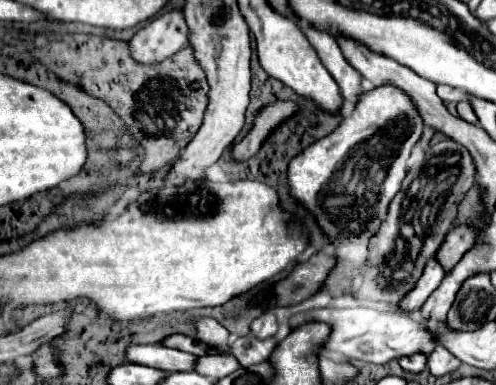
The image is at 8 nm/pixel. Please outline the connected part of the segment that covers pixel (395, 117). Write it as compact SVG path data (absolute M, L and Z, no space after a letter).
M384 84L382 88L372 88L364 92L352 114L346 116L330 136L316 140L314 144L310 144L310 148L306 148L306 152L300 152L298 156L294 156L294 160L290 160L288 168L290 196L296 198L314 216L322 234L334 246L336 266L330 270L328 278L322 284L322 290L326 290L330 296L338 298L348 294L354 284L354 278L368 264L370 238L378 234L382 216L386 216L390 200L398 194L398 188L402 186L410 150L420 140L422 130L424 130L424 120L422 116L418 116L414 100L410 100L410 96L406 96L406 92L402 92L400 88Z

